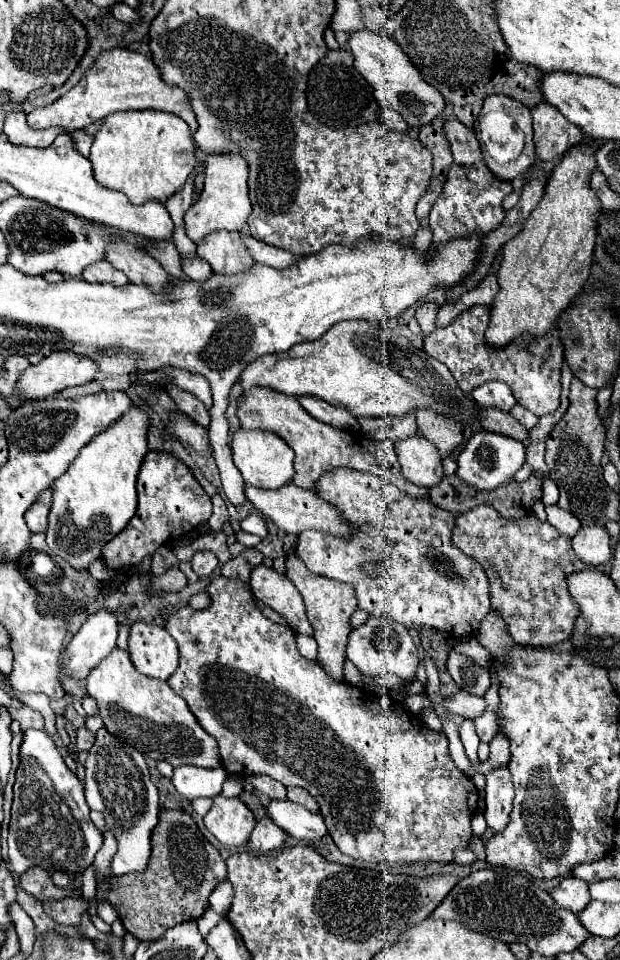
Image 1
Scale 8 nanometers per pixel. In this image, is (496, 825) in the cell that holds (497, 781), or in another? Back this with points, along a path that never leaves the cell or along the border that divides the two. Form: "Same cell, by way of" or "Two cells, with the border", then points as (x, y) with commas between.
Same cell, by way of (492, 804)

